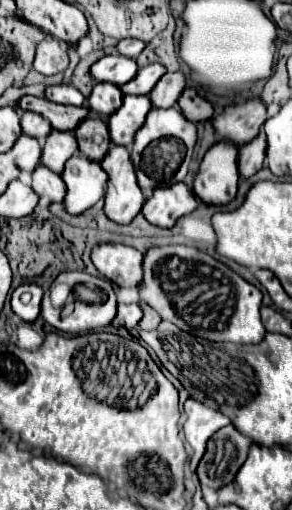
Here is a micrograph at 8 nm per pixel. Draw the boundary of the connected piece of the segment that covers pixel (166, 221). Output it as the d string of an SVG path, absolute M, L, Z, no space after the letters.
M186 183L172 185L170 189L154 189L152 197L146 199L142 215L148 223L170 229L182 217L198 207L198 199L192 195Z

